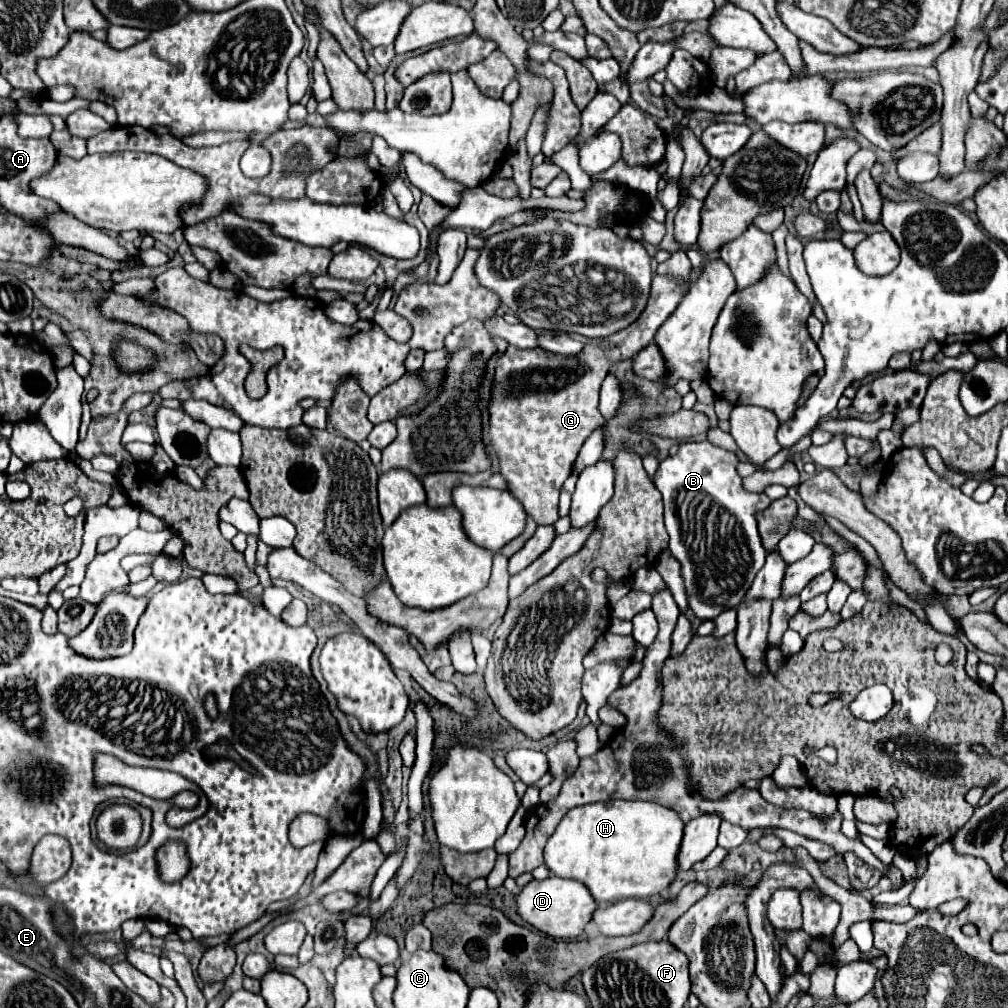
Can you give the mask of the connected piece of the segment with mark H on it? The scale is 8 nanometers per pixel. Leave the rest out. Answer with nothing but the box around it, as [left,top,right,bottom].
[545,801,685,905]

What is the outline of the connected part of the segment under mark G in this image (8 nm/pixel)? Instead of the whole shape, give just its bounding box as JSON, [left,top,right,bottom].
[489,269,701,525]

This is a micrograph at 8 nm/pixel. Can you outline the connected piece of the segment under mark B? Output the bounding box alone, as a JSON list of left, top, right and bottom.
[653,441,771,621]

